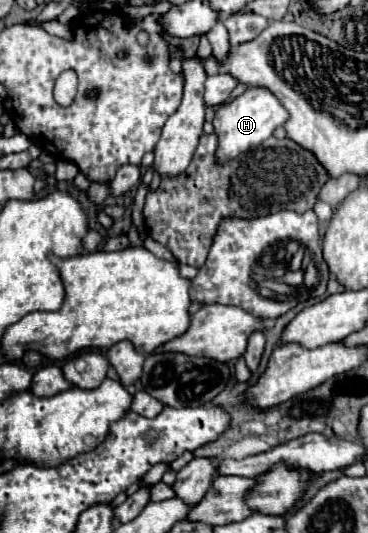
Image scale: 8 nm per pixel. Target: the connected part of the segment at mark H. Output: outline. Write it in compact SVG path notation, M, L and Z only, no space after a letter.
M249 86L241 96L219 106L215 112L213 126L215 126L215 134L219 136L217 160L227 162L229 158L235 158L237 154L249 148L257 148L263 140L267 140L275 132L275 128L283 126L287 120L289 120L289 112L267 88Z

